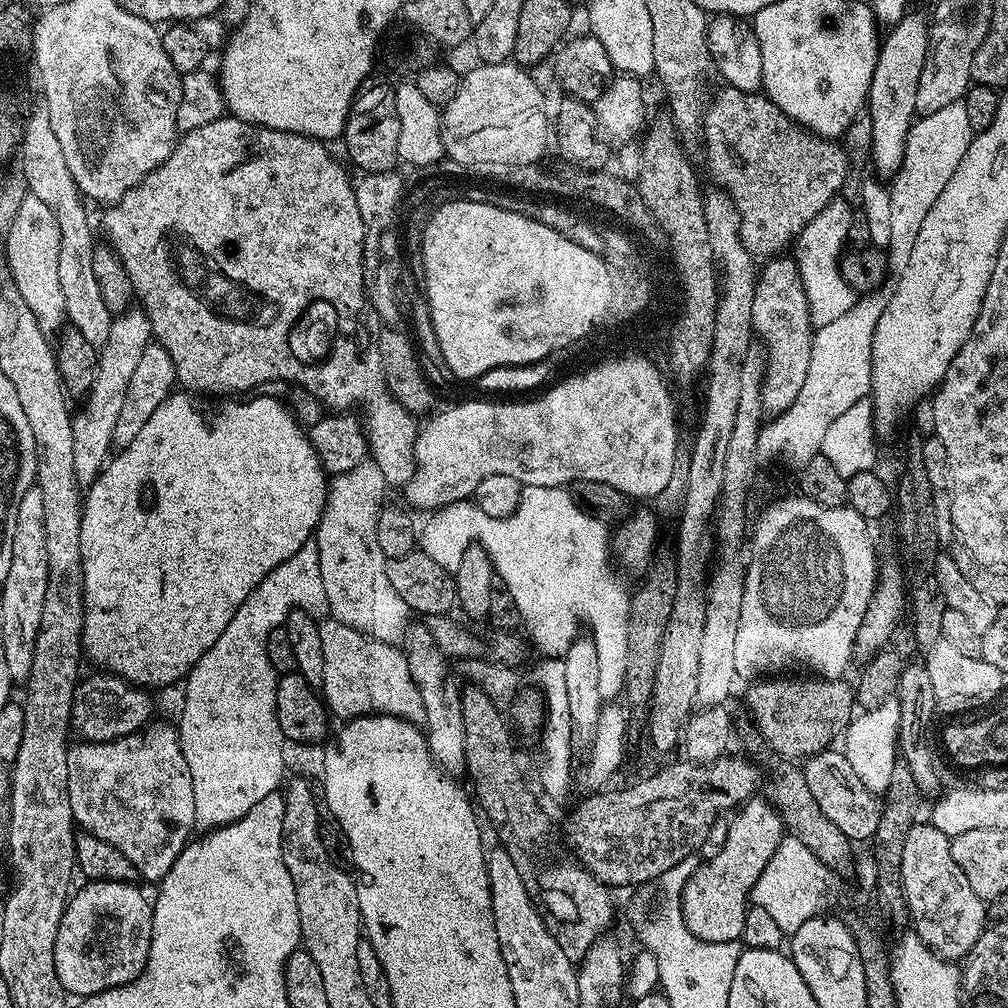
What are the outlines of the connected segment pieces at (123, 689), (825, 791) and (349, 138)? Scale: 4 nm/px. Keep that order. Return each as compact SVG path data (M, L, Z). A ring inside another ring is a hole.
M85 675L77 683L75 699L72 701L71 731L75 735L77 732L80 735L77 737L81 741L90 744L101 744L120 740L124 736L135 736L153 719L151 718L153 693L131 684L121 676L99 675L88 677Z
M834 751L814 753L803 761L802 771L806 783L814 793L814 799L818 801L822 814L826 814L826 818L830 818L830 822L834 822L834 826L838 826L842 834L846 834L853 842L871 841L874 830L878 830L878 818L882 818L884 813L881 797L862 786L862 778L854 774L850 762L846 762L843 751Z
M365 83L356 94L352 108L348 112L348 121L344 127L342 144L348 147L348 156L361 168L360 172L390 172L397 167L398 154L398 109L394 106L396 89L390 83Z

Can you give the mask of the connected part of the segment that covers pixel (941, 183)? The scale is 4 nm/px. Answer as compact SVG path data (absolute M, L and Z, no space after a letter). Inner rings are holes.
M963 100L950 102L950 106L942 106L942 110L934 110L934 114L929 116L920 116L913 123L906 138L905 158L901 168L891 177L888 188L891 237L886 255L888 267L893 273L899 274L906 270L906 266L910 266L910 252L914 250L918 229L922 227L926 213L930 206L934 206L938 194L946 190L946 182L950 182L954 170L958 170L958 162L966 158L966 150L973 135Z

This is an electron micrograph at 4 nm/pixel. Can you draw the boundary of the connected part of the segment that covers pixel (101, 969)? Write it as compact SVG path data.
M93 880L81 885L80 889L77 887L69 895L62 922L58 926L58 938L54 942L54 970L58 974L58 982L62 982L69 997L75 998L93 996L107 988L117 988L137 980L148 961L152 941L152 904L149 897L147 900L135 888L135 883Z

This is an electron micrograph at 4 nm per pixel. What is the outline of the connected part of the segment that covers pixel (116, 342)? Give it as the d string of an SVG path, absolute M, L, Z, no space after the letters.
M129 306L124 312L113 315L110 334L106 337L104 345L98 349L96 377L83 401L84 409L80 413L77 411L72 418L74 474L77 485L92 485L108 463L114 448L114 426L118 422L118 414L122 414L122 402L126 398L126 386L130 386L130 377L138 367L146 346L153 343L153 340L152 327L143 308Z

